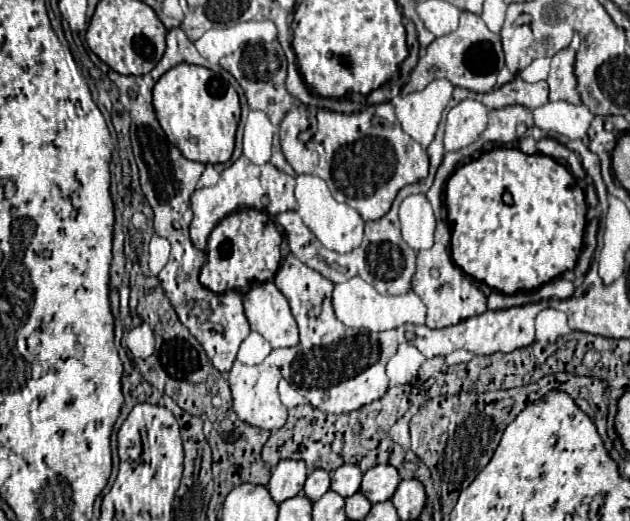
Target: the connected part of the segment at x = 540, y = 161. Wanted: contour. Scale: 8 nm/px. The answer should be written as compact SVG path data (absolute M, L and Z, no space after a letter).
M494 149L482 153L480 159L456 169L446 185L446 209L452 231L450 251L454 263L474 277L504 295L532 291L554 277L574 269L582 249L586 227L586 199L576 179L562 163L546 155L526 155L520 149Z

